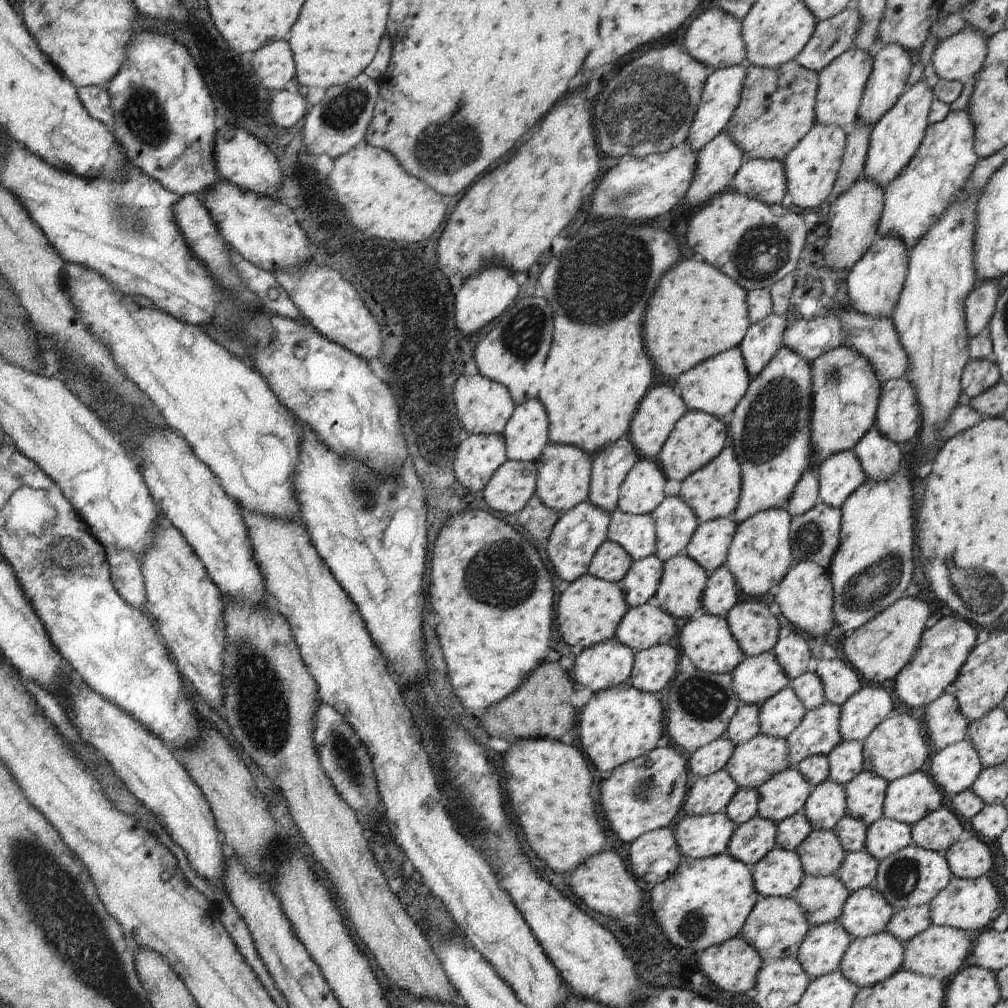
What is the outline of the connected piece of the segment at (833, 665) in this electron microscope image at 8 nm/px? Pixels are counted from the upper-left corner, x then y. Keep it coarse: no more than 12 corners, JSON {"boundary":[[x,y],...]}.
{"boundary":[[811,658],[825,700],[840,707],[862,678],[840,659]]}

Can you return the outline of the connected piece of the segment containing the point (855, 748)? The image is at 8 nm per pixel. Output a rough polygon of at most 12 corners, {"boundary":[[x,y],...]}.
{"boundary":[[842,741],[827,754],[841,785],[863,771],[863,743]]}

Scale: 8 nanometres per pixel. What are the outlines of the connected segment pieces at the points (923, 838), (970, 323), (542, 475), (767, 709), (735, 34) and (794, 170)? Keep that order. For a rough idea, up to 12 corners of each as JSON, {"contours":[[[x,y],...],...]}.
{"contours":[[[942,806],[911,826],[912,844],[944,853],[964,821]],[[982,281],[964,303],[970,337],[987,332],[998,286]],[[549,442],[535,496],[562,514],[586,501],[592,457]],[[788,686],[760,705],[760,732],[788,738],[806,713]],[[712,8],[684,34],[712,70],[746,63],[741,20]],[[815,125],[783,160],[809,212],[834,188],[848,130]]]}

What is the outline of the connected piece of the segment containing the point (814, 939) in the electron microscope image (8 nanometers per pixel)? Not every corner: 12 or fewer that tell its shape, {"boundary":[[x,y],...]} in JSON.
{"boundary":[[838,921],[811,926],[797,959],[813,979],[836,972],[854,939]]}

